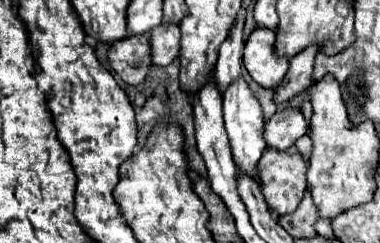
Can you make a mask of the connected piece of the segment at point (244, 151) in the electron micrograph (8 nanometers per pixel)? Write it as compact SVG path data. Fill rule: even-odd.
M237 77L223 93L223 117L225 117L225 129L229 135L235 165L241 171L247 171L247 175L251 175L253 179L257 179L257 161L267 147L263 141L263 111L249 83L243 77Z

